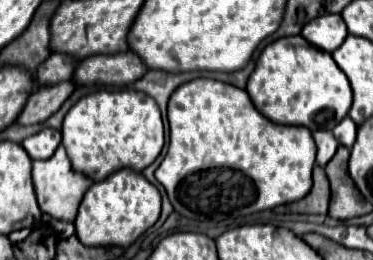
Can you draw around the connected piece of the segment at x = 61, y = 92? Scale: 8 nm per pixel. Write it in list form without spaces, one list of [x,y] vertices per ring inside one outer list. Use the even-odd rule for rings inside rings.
[[[65,80],[63,84],[55,84],[55,88],[39,88],[39,90],[35,90],[29,96],[21,116],[17,118],[17,124],[45,122],[51,114],[55,114],[57,108],[61,108],[61,104],[71,96],[73,90],[75,90],[73,80]]]

